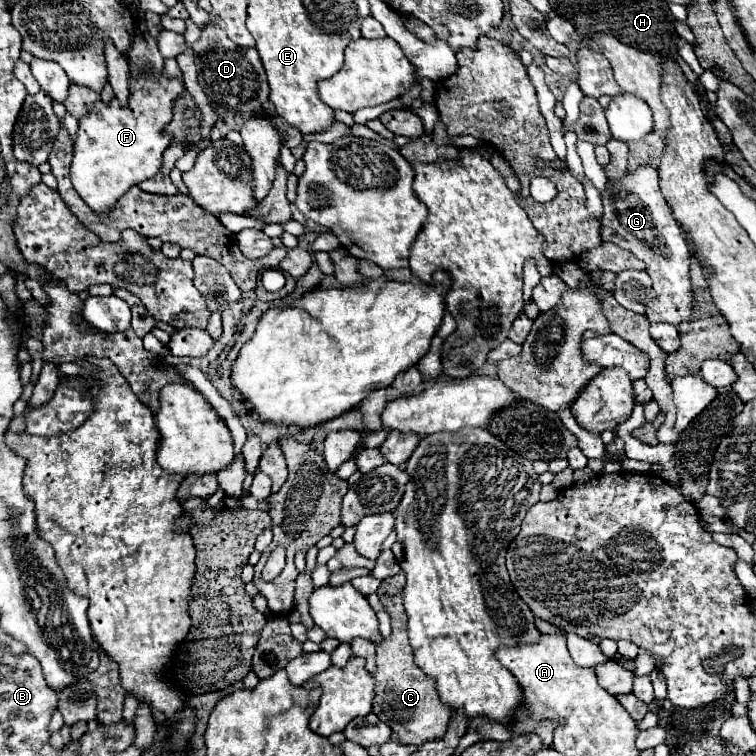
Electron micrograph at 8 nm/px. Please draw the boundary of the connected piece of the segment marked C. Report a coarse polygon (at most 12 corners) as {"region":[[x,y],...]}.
{"region":[[406,575],[384,579],[392,635],[376,645],[372,713],[402,743],[442,735],[452,709],[414,663]]}

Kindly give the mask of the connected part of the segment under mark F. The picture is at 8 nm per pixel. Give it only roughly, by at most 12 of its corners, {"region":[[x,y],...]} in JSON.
{"region":[[140,71],[80,119],[70,177],[108,215],[158,173],[184,85]]}

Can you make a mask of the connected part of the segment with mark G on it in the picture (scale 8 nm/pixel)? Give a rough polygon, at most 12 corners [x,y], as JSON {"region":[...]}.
{"region":[[640,165],[602,191],[602,241],[652,277],[648,321],[678,327],[696,301],[684,231]]}

